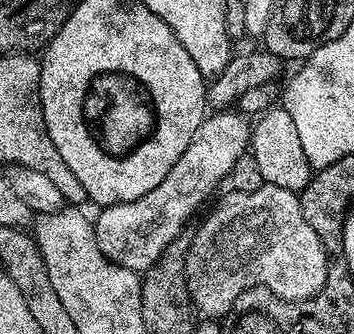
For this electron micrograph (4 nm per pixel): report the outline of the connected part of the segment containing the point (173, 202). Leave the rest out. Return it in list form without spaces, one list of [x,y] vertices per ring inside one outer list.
[[[214,111],[196,127],[192,143],[176,159],[172,171],[148,195],[132,199],[128,203],[108,205],[93,222],[94,238],[100,251],[120,267],[145,271],[151,269],[162,254],[178,239],[178,232],[186,220],[201,205],[202,199],[211,191],[217,181],[225,182],[230,176],[236,159],[247,152],[252,125],[241,112]]]

